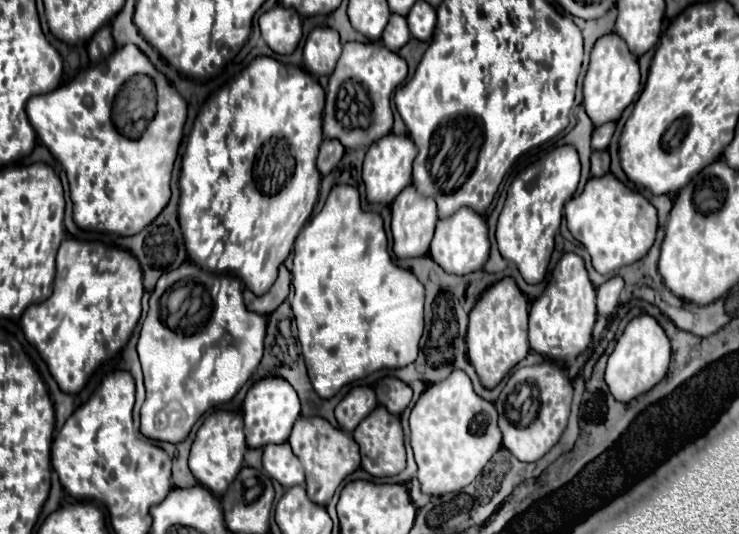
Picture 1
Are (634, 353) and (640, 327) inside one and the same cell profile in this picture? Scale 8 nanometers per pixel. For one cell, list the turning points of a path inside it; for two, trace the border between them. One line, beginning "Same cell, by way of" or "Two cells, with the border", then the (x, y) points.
Same cell, by way of (645, 352)

